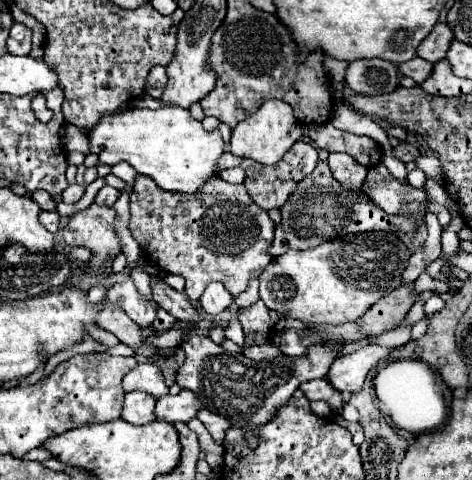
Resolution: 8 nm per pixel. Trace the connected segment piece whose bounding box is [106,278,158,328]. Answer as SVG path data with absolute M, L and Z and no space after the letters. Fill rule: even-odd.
M128 278L120 284L114 284L108 292L106 298L114 304L118 304L136 324L142 328L148 328L158 312L158 302L156 300L146 300L134 286L134 280Z

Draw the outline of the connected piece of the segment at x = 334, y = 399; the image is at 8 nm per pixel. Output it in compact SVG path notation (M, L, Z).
M326 378L302 382L300 390L304 392L304 396L308 400L326 400L326 402L330 402L332 408L340 408L340 404L344 402L344 396L334 386L330 386L330 382Z

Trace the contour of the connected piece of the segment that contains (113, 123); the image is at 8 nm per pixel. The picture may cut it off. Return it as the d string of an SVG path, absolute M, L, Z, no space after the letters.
M162 106L158 110L134 108L102 116L100 124L88 132L90 152L98 154L102 164L120 160L134 166L138 174L150 176L160 188L172 192L194 194L218 174L218 158L226 152L226 144L218 130L206 130L194 120L190 110L178 106Z

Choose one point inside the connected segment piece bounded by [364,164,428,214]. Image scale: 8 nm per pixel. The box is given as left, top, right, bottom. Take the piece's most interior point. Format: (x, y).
(389, 193)

